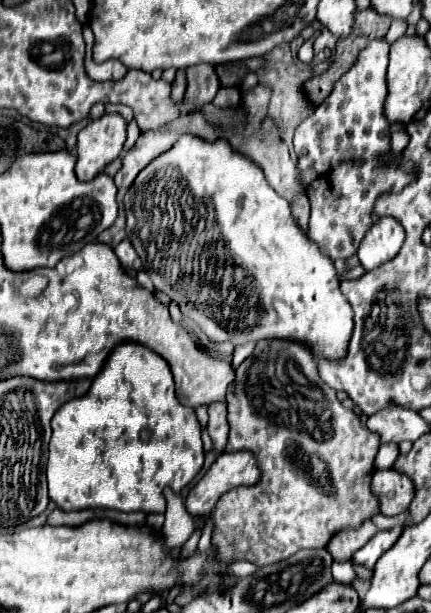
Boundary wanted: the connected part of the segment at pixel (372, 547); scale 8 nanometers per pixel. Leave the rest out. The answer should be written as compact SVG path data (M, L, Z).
M394 526L390 530L384 530L384 532L378 532L364 548L360 548L354 556L352 556L352 562L358 564L358 566L366 566L366 568L374 568L378 558L400 538L402 534L402 526Z

